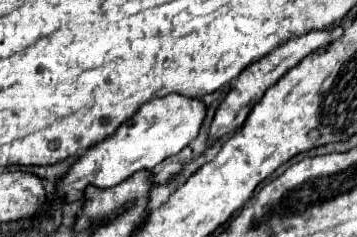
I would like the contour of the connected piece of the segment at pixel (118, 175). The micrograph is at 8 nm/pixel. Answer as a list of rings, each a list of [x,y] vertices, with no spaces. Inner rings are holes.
[[[175,92],[143,104],[139,112],[115,132],[115,136],[103,140],[101,144],[87,150],[81,158],[77,158],[77,162],[59,182],[57,196],[65,202],[65,194],[73,188],[85,190],[89,184],[95,184],[97,188],[111,188],[121,180],[129,178],[133,172],[155,168],[159,162],[173,154],[179,154],[197,138],[205,116],[207,106],[203,100]]]

